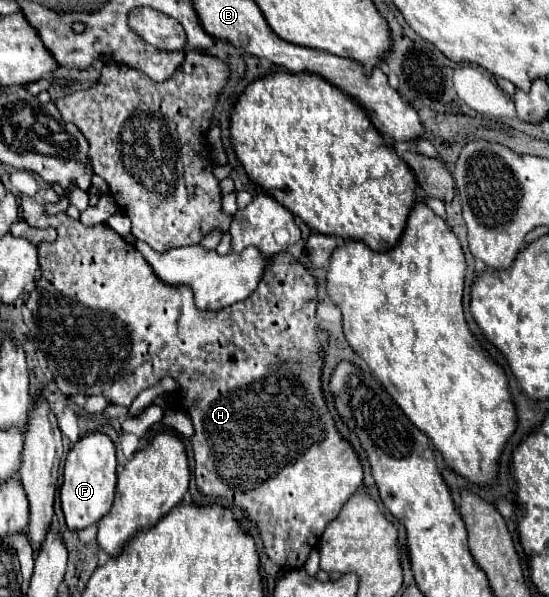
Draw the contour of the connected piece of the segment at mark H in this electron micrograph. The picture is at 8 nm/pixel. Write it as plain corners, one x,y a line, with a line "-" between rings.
45,188
39,190
35,196
21,196
21,210
23,210
23,218
27,220
29,226
35,228
47,228
53,226
57,230
57,240
55,242
43,242
39,246
39,266
41,266
41,280
37,282
37,288
29,294
27,306
33,310
35,316
35,326
37,326
37,334
35,334
35,344
37,348
41,348
47,356
49,368
55,370
57,378
57,386
65,396
73,396
73,394
103,394
111,400
111,404
123,404
129,406
135,396
145,390
151,388
153,384
159,382
159,378
165,376
173,376
177,380
177,390
179,390
179,406
187,410
187,414
193,420
195,426
195,434
191,438
193,444
193,456
195,456
195,466
197,466
197,486
199,490
213,498
225,498
229,504
237,506
239,510
245,510
249,514
249,518
259,526
261,538
263,538
263,546
265,552
269,554
269,558
273,558
281,568
291,568
293,564
293,556
295,556
295,566
293,568
301,568
309,556
309,552
317,546
319,536
323,534
325,526
335,520
335,516
339,514
341,506
359,490
361,482
363,482
363,468
359,462
357,452
351,448
351,444
339,434
335,420
327,408
327,400
321,388
321,370
323,370
323,362
325,362
325,352
327,352
327,340
329,340
329,332
323,330
317,322
317,278
307,270
307,266
303,266
301,262
295,262
291,254
281,252
273,258
271,266
267,268
259,288
245,298
243,302
231,304
227,308
219,308
219,310
199,310
195,306
193,294
189,286
171,286
171,284
163,284
157,274
153,272
153,268
147,264
147,260
141,256
141,252
129,244
127,240
123,240
115,230
111,230
109,226
83,226
79,220
69,218
67,214
57,214
57,216
47,216
43,212
45,204
49,202
57,202
59,194
53,188

